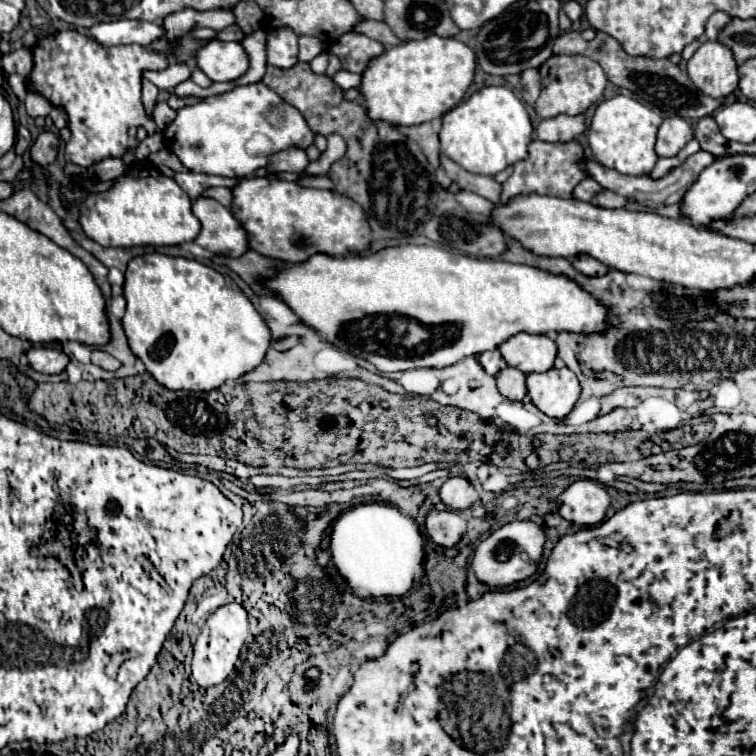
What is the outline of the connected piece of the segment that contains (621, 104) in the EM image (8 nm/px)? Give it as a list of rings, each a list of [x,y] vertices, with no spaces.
[[[615,95],[597,105],[589,127],[589,147],[597,163],[601,163],[603,167],[621,171],[623,175],[645,175],[651,173],[659,159],[655,153],[655,139],[661,123],[663,117],[659,113],[651,111],[631,97]]]

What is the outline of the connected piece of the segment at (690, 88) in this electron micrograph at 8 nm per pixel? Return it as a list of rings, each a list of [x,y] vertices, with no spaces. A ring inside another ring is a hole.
[[[567,31],[567,33],[559,35],[559,39],[557,39],[553,49],[555,49],[557,55],[587,55],[589,59],[597,61],[603,67],[607,79],[613,85],[625,87],[625,89],[637,93],[647,103],[659,107],[665,115],[679,115],[679,117],[701,119],[705,115],[711,115],[719,105],[735,101],[735,95],[731,95],[727,99],[711,99],[709,95],[701,93],[691,83],[687,73],[681,71],[679,65],[673,65],[669,59],[645,59],[645,57],[631,57],[631,55],[627,55],[623,51],[623,47],[617,43],[617,39],[613,39],[611,35],[605,35],[603,31],[597,31],[593,41],[585,41],[579,31]]]

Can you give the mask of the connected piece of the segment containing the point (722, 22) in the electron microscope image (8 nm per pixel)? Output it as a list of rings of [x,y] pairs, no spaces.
[[[723,11],[713,13],[713,15],[707,19],[707,23],[705,23],[705,35],[707,35],[707,39],[709,39],[709,41],[715,41],[715,39],[717,39],[717,33],[719,33],[729,21],[731,21],[731,17],[729,17],[727,13],[723,13]]]

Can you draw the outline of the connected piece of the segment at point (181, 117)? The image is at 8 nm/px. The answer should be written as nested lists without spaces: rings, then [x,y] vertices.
[[[259,81],[179,109],[175,121],[163,131],[163,143],[195,173],[251,177],[267,165],[269,155],[289,147],[307,149],[313,143],[313,131],[295,107]]]

